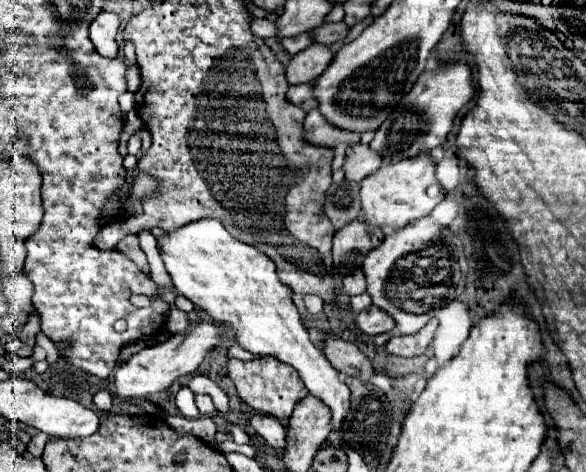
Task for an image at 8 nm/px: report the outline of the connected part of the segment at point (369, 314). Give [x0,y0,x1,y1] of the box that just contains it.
[357,305,395,335]

